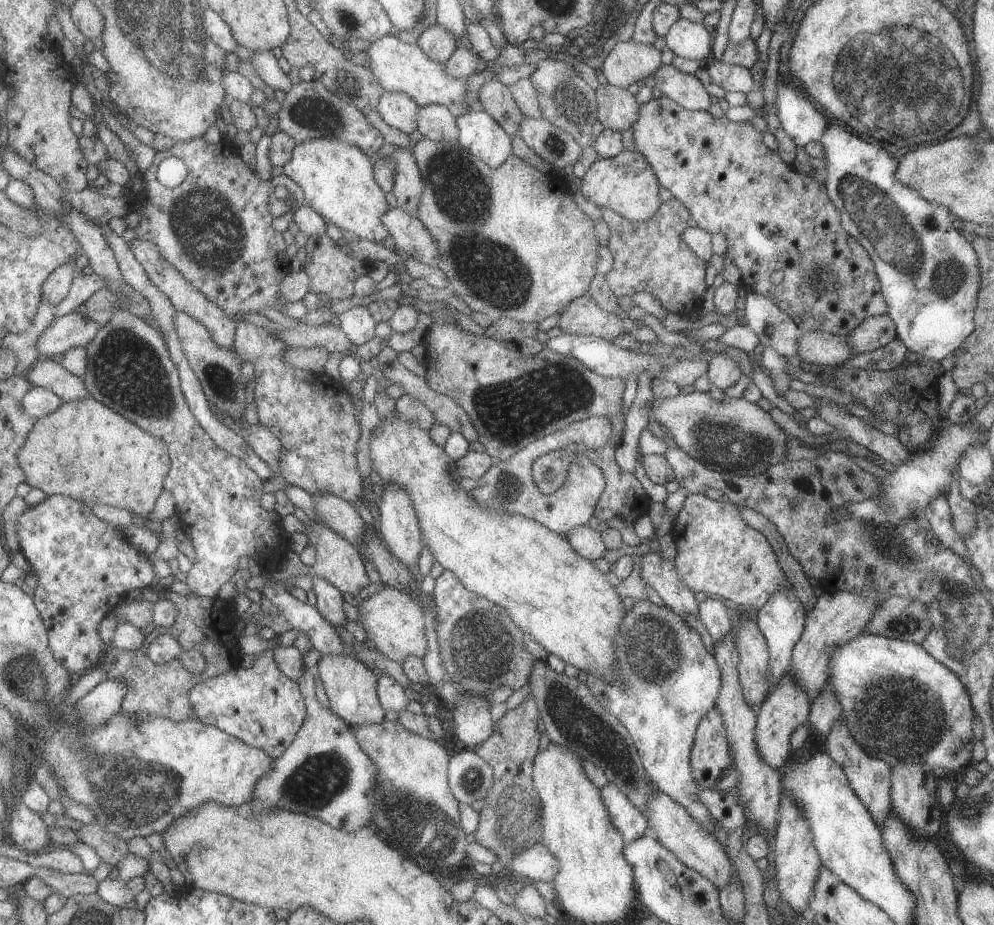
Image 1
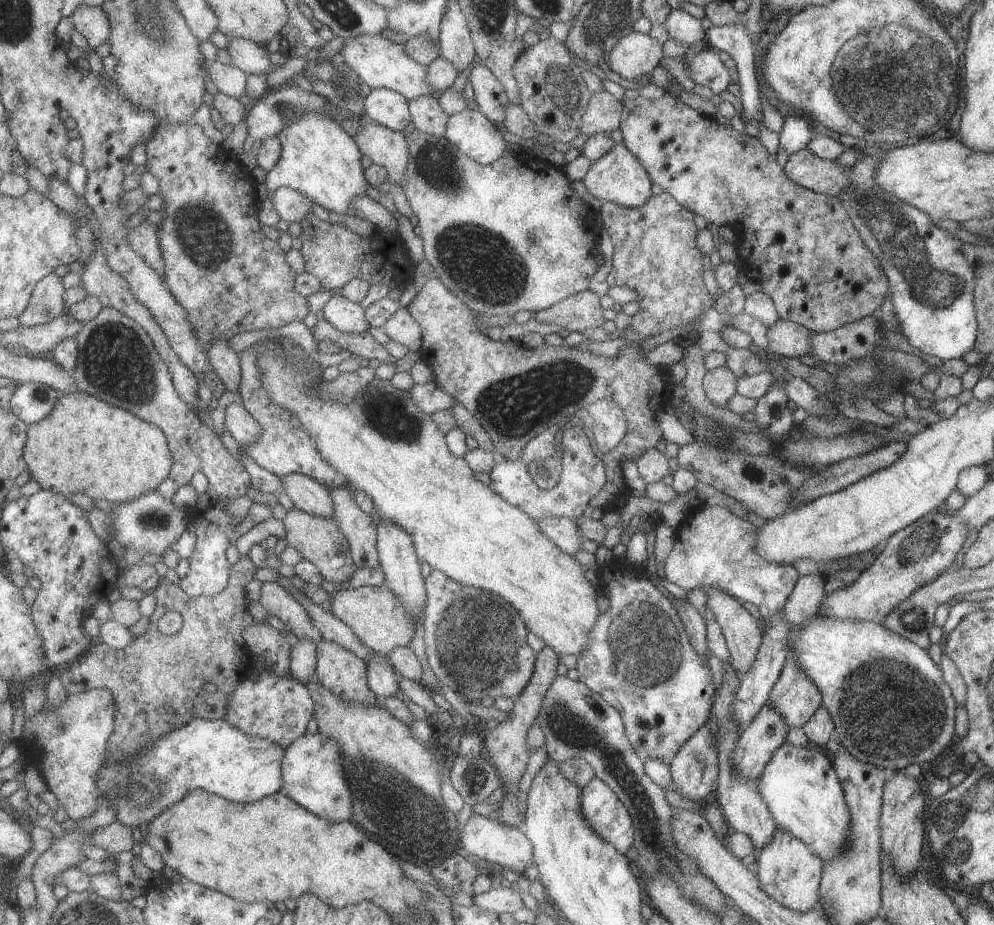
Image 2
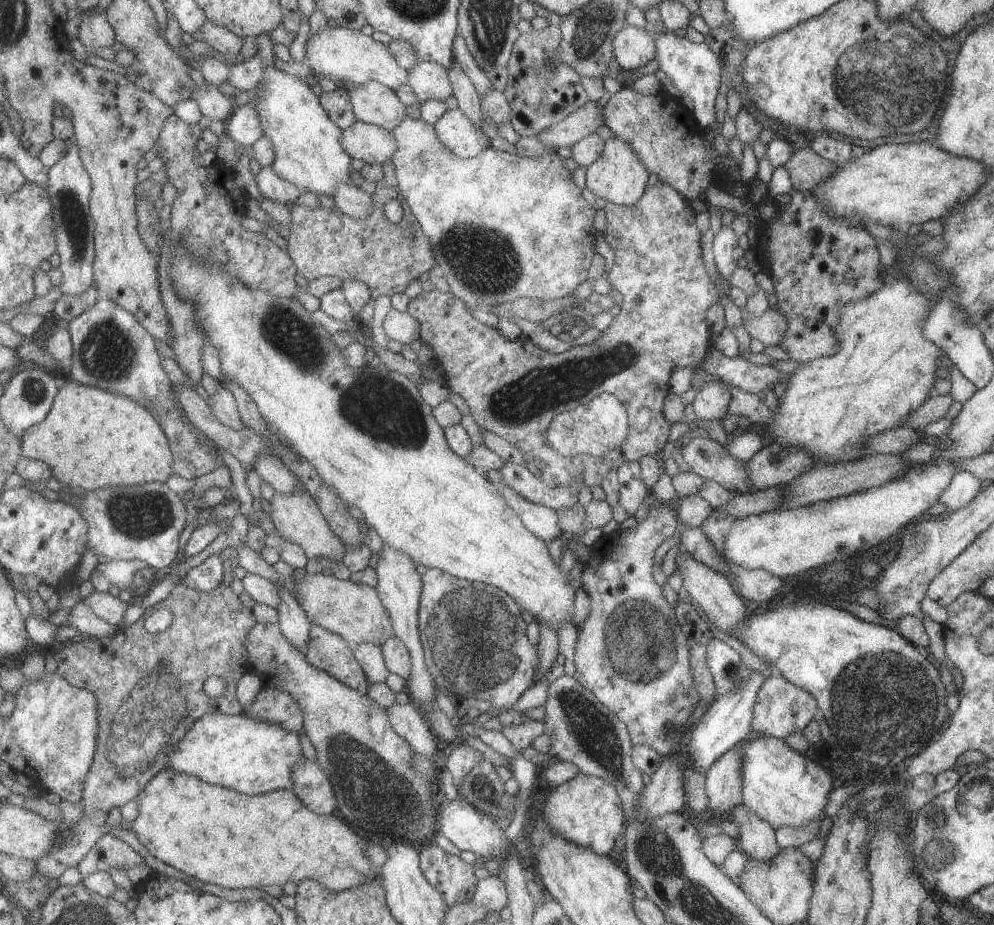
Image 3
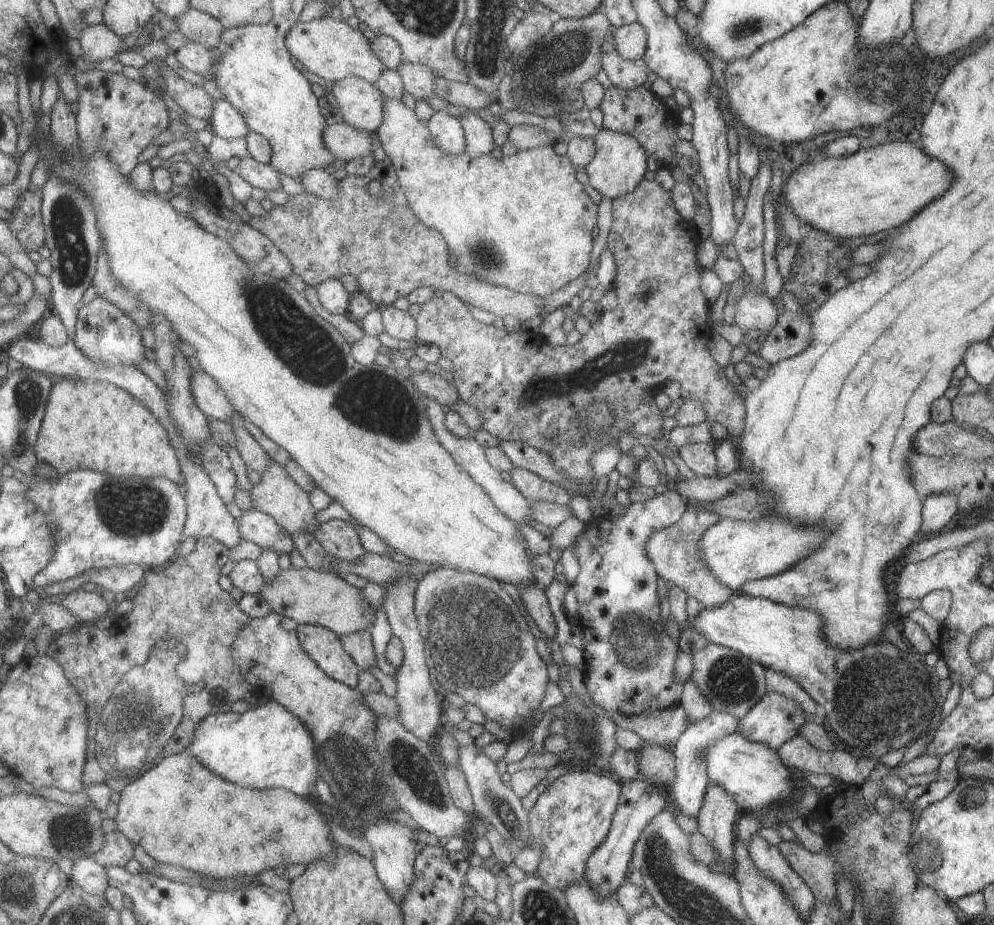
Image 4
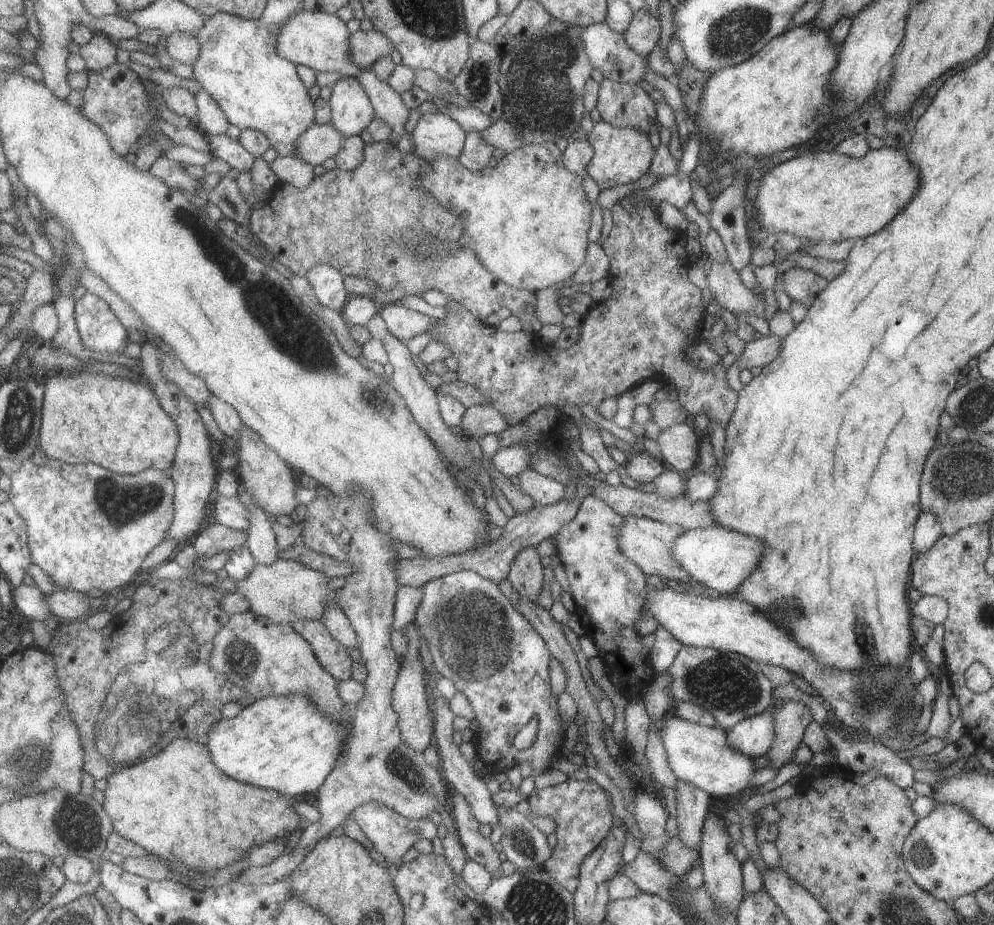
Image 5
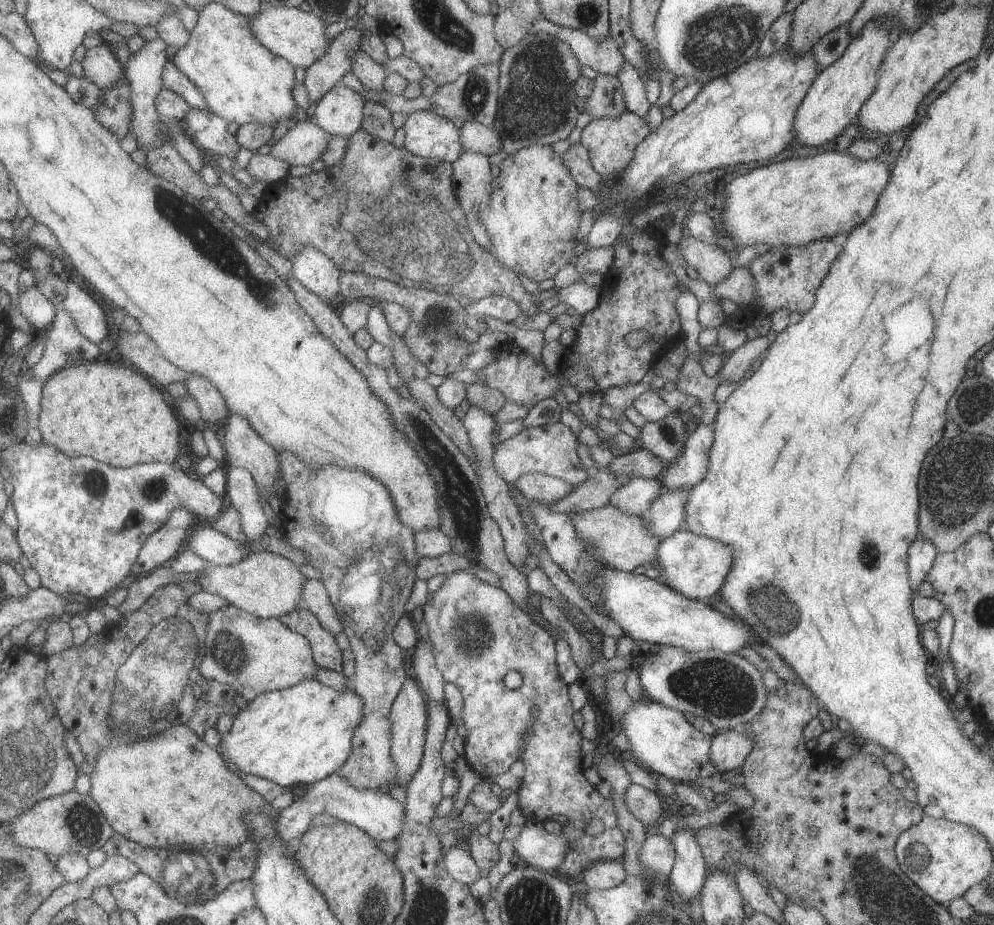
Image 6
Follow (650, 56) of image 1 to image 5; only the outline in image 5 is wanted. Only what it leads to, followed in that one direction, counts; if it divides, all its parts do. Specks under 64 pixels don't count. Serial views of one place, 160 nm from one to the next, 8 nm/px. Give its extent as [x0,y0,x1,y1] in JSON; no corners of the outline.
[623,11,660,57]

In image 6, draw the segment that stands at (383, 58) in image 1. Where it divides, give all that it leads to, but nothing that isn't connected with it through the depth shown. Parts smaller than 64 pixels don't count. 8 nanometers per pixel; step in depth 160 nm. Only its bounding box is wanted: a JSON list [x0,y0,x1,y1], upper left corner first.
[250,7,330,69]

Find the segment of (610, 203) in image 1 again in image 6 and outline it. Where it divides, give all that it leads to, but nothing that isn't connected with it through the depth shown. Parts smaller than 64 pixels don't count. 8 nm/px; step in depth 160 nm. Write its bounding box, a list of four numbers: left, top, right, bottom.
[581,110,650,180]

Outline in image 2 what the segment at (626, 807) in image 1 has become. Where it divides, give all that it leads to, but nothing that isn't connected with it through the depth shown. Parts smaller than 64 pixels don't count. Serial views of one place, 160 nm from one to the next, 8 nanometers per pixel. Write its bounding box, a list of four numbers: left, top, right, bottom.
[581,777,633,854]

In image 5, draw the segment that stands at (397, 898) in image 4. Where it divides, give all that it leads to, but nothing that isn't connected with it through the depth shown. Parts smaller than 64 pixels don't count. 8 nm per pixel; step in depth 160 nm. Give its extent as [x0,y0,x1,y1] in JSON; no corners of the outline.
[351,801,438,872]

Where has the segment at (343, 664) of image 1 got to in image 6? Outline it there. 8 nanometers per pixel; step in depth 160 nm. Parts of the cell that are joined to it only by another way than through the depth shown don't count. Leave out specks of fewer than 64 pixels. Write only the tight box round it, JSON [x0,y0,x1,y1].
[279,606,343,672]

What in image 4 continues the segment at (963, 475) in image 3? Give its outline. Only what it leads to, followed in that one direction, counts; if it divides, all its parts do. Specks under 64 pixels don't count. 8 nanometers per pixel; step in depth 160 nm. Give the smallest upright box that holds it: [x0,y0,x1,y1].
[921,491,959,536]

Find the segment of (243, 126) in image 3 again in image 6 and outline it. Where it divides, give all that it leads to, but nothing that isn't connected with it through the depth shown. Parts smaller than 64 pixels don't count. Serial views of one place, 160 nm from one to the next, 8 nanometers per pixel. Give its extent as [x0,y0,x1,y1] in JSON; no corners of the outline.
[163,63,208,111]

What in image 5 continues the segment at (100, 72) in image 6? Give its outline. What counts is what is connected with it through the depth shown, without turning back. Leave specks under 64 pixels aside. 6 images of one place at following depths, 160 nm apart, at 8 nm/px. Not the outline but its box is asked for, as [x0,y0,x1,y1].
[79,31,118,71]

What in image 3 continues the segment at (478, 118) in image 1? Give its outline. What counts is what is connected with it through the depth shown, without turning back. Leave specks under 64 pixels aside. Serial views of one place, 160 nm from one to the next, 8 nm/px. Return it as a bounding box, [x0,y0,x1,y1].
[434,107,490,158]

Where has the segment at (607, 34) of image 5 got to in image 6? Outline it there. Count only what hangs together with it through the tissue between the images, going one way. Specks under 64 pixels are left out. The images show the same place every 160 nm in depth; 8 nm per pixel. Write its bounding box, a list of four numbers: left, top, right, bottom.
[529,16,624,77]

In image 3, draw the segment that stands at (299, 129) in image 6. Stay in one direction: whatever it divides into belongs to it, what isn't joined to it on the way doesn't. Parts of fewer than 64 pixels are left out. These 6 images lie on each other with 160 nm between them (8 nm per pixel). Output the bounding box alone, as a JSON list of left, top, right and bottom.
[342,121,396,164]

